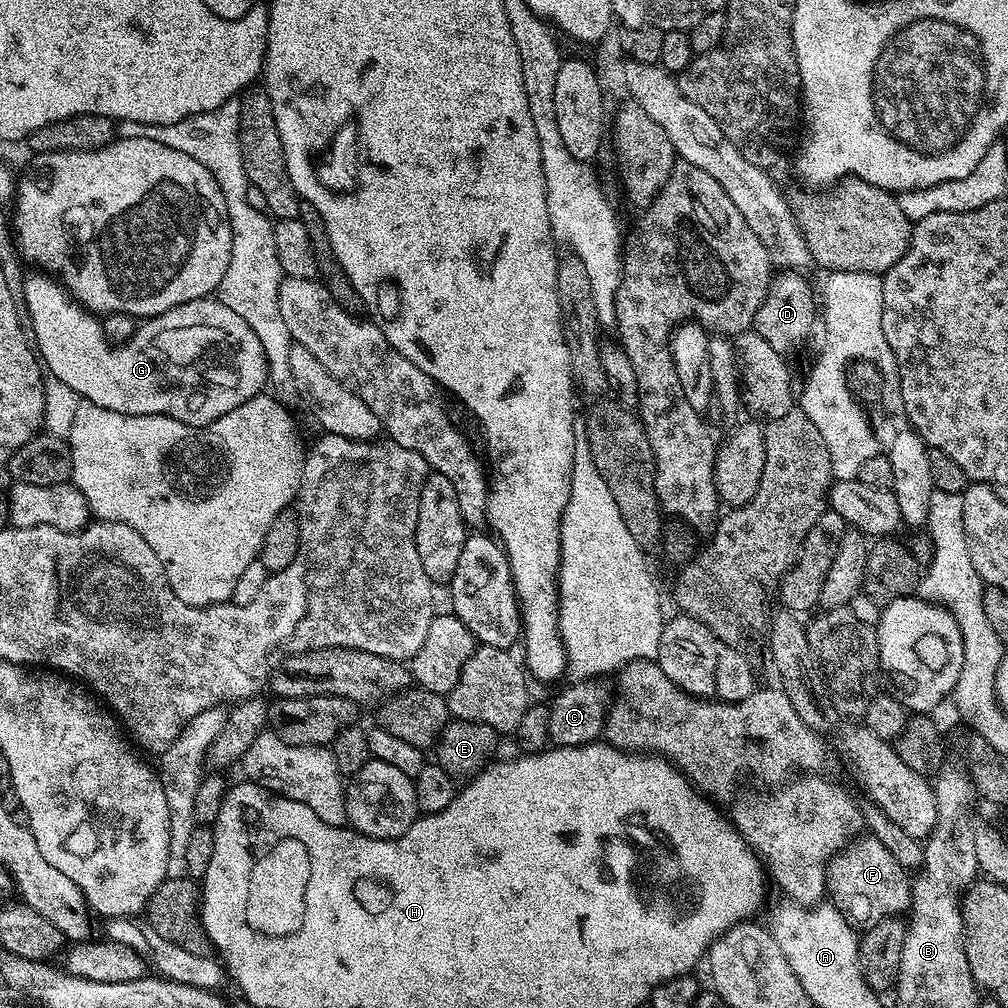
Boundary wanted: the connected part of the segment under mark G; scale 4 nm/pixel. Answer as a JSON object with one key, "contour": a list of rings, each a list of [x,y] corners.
{"contour":[[[39,275],[25,278],[24,300],[22,296],[22,308],[30,325],[35,351],[43,367],[52,371],[51,379],[70,387],[81,400],[89,400],[95,406],[118,414],[169,416],[201,428],[265,391],[268,363],[258,334],[254,334],[254,330],[218,298],[191,300],[145,319],[128,341],[114,346],[104,333],[103,323],[93,313],[77,304],[51,275]]]}

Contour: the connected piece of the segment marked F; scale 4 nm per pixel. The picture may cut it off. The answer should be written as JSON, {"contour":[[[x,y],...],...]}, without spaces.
{"contour":[[[864,834],[861,840],[853,839],[847,846],[841,848],[828,863],[826,896],[830,903],[848,919],[853,928],[867,930],[887,919],[888,916],[899,917],[907,913],[912,906],[912,885],[909,873],[900,865],[898,858],[894,858],[894,854],[890,854],[890,850],[886,850],[886,846],[882,846],[882,842],[878,842],[875,836]]]}

